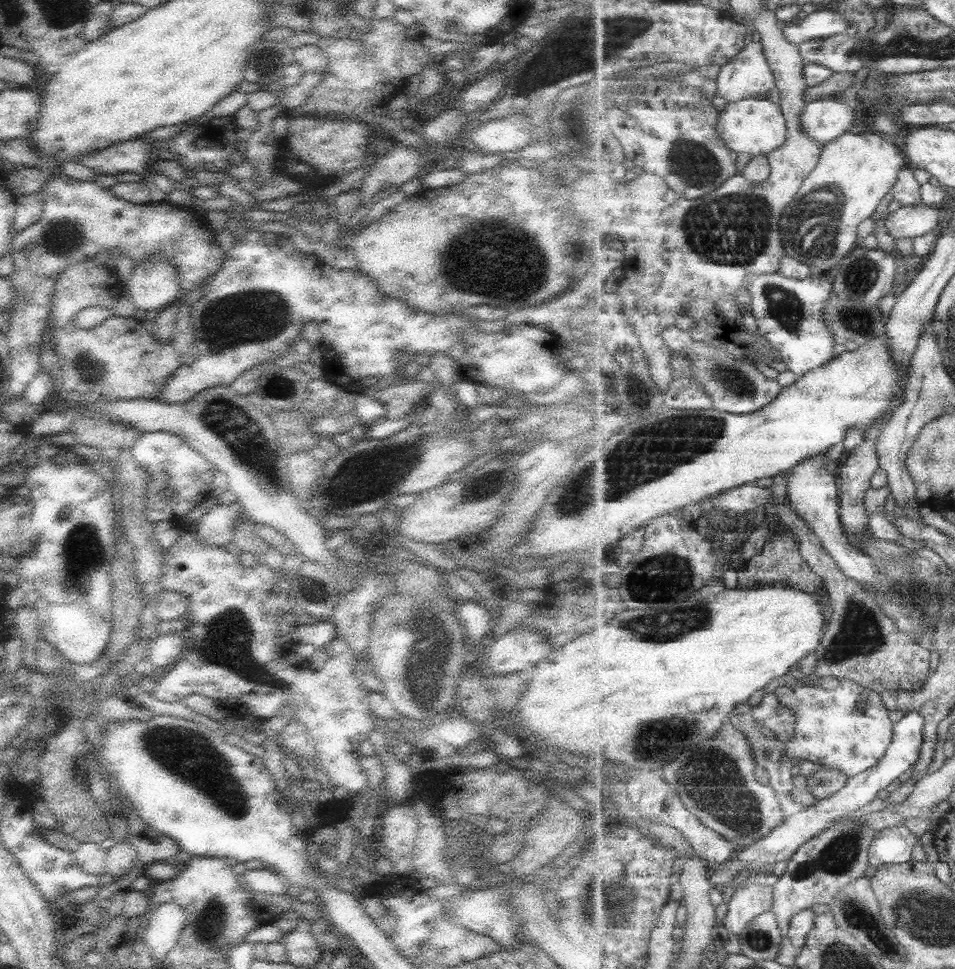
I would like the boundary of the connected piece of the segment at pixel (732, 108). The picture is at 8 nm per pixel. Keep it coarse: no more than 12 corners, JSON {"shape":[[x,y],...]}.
{"shape":[[727,103],[718,131],[738,154],[767,156],[790,132],[780,103]]}

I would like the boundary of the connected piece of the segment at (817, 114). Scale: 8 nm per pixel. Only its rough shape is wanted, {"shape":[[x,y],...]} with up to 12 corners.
{"shape":[[829,96],[810,102],[802,125],[822,146],[862,122],[865,109]]}

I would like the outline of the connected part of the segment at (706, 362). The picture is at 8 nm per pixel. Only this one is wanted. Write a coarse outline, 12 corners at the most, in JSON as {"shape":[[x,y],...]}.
{"shape":[[675,326],[672,352],[699,386],[728,414],[755,413],[784,389],[752,362],[697,343]]}

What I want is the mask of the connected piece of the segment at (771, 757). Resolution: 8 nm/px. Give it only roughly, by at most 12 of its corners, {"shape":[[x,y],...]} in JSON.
{"shape":[[751,710],[731,716],[782,799],[795,789],[786,742]]}

